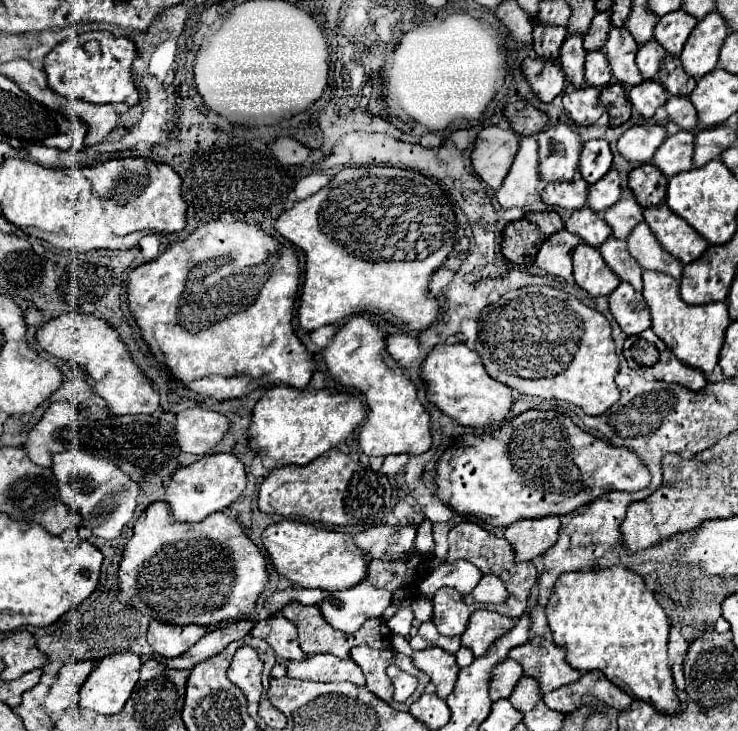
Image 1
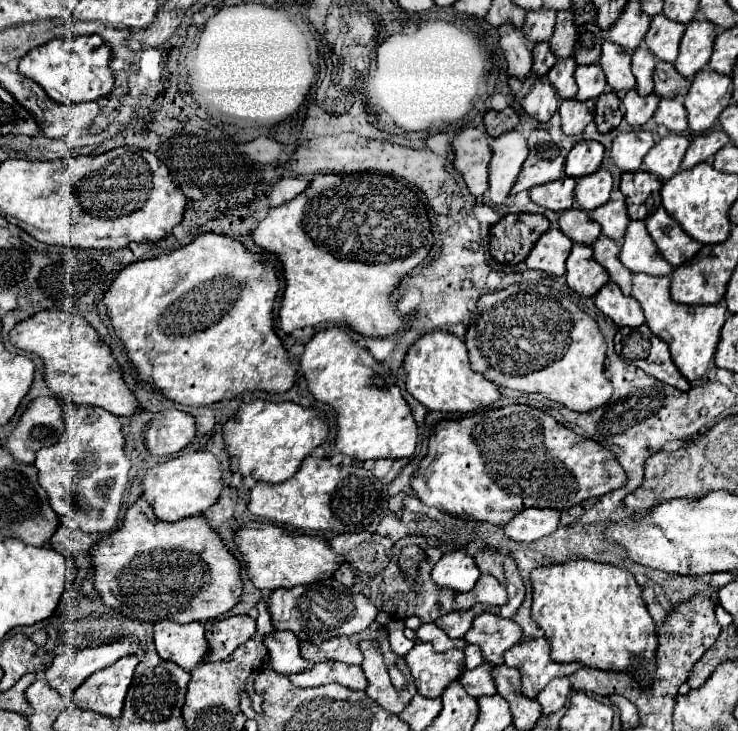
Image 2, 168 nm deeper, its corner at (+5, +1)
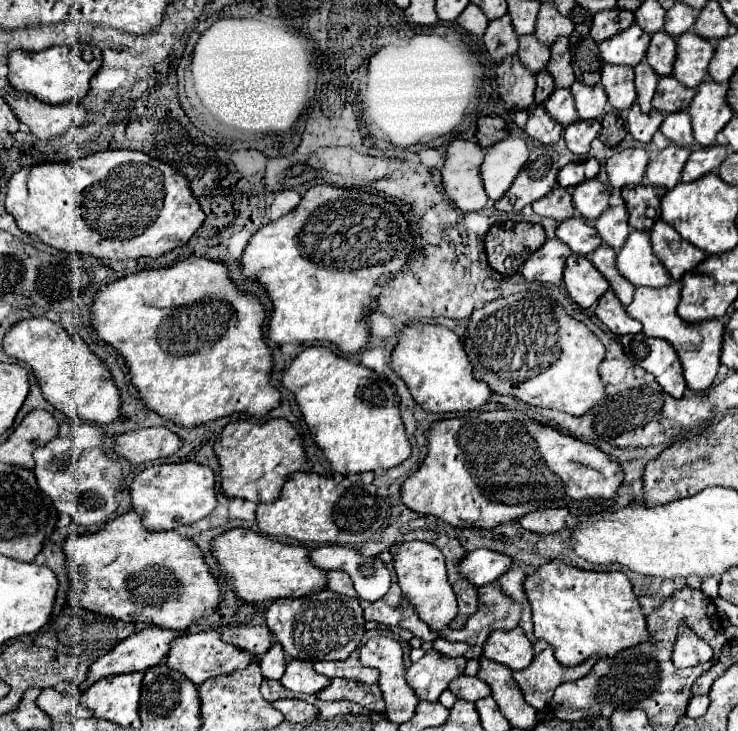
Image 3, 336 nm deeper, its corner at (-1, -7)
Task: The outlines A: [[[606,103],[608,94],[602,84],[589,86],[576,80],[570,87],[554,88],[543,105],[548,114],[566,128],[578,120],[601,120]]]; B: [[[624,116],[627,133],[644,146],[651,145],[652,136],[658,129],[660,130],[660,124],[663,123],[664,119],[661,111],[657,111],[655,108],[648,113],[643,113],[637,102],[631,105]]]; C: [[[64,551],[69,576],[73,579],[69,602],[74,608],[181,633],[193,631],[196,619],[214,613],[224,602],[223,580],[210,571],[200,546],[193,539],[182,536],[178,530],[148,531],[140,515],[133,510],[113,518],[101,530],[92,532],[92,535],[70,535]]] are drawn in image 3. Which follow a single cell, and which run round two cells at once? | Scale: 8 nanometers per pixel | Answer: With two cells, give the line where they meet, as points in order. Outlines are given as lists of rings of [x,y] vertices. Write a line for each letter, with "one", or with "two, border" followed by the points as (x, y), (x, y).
A: two, border (569, 87), (576, 115), (579, 119)
B: one
C: one

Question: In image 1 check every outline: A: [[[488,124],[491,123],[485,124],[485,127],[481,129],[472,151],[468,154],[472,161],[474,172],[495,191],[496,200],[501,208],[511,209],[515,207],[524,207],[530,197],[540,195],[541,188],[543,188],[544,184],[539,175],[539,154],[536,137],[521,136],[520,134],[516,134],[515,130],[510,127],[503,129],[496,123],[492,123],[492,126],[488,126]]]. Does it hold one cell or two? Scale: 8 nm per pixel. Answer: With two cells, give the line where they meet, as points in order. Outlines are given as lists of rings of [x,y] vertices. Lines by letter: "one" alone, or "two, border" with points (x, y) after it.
A: two, border (522, 136), (512, 164), (502, 183), (495, 191)

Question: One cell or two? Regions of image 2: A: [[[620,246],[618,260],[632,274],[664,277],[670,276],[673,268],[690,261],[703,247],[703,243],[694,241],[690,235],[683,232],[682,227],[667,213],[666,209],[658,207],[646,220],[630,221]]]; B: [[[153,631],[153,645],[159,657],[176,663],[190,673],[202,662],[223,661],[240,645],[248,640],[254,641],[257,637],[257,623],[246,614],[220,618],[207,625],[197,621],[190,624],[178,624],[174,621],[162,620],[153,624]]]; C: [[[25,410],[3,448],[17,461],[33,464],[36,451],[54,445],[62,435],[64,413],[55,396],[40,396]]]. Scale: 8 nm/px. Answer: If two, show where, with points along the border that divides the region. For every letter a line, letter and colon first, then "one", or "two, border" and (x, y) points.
A: two, border (645, 220), (647, 234), (659, 254), (672, 268)
B: two, border (206, 625), (204, 635), (208, 652), (205, 661)
C: one

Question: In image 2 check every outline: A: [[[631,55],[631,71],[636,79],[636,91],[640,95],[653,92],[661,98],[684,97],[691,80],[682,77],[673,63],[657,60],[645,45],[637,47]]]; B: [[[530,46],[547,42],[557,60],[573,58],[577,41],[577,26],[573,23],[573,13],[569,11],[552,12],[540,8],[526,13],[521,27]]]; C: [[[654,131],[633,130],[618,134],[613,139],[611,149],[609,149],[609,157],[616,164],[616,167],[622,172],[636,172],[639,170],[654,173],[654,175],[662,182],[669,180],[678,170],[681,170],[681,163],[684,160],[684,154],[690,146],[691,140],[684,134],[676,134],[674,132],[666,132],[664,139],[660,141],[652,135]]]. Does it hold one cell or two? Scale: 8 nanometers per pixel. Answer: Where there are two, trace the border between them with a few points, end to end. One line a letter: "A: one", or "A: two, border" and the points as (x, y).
A: two, border (657, 60), (652, 71), (653, 91)
B: two, border (557, 12), (553, 32), (547, 41)
C: two, border (656, 139), (644, 155), (640, 166), (641, 169)

